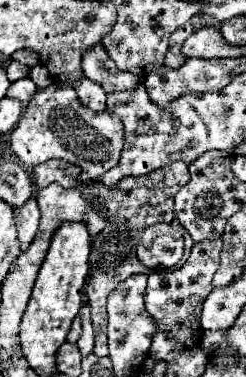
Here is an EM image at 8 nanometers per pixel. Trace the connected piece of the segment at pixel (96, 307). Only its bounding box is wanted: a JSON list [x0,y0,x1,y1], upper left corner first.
[33,159,191,355]

